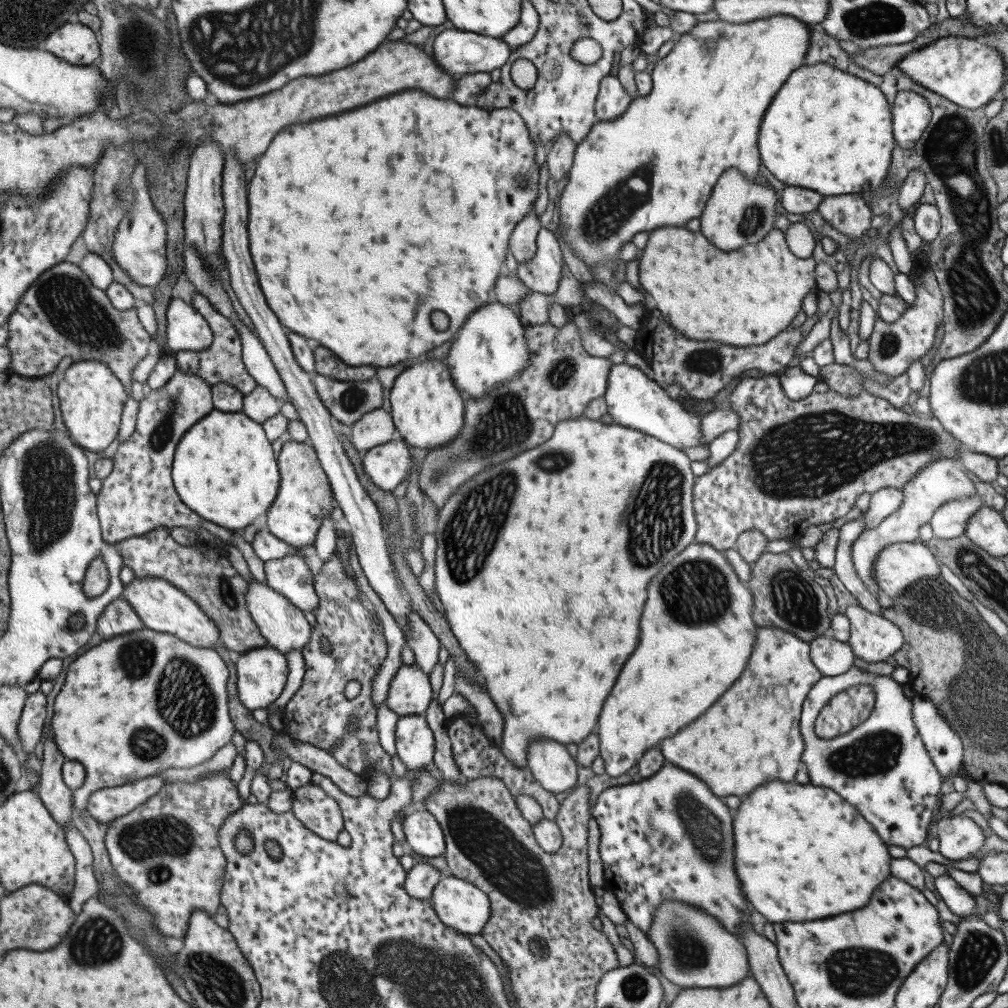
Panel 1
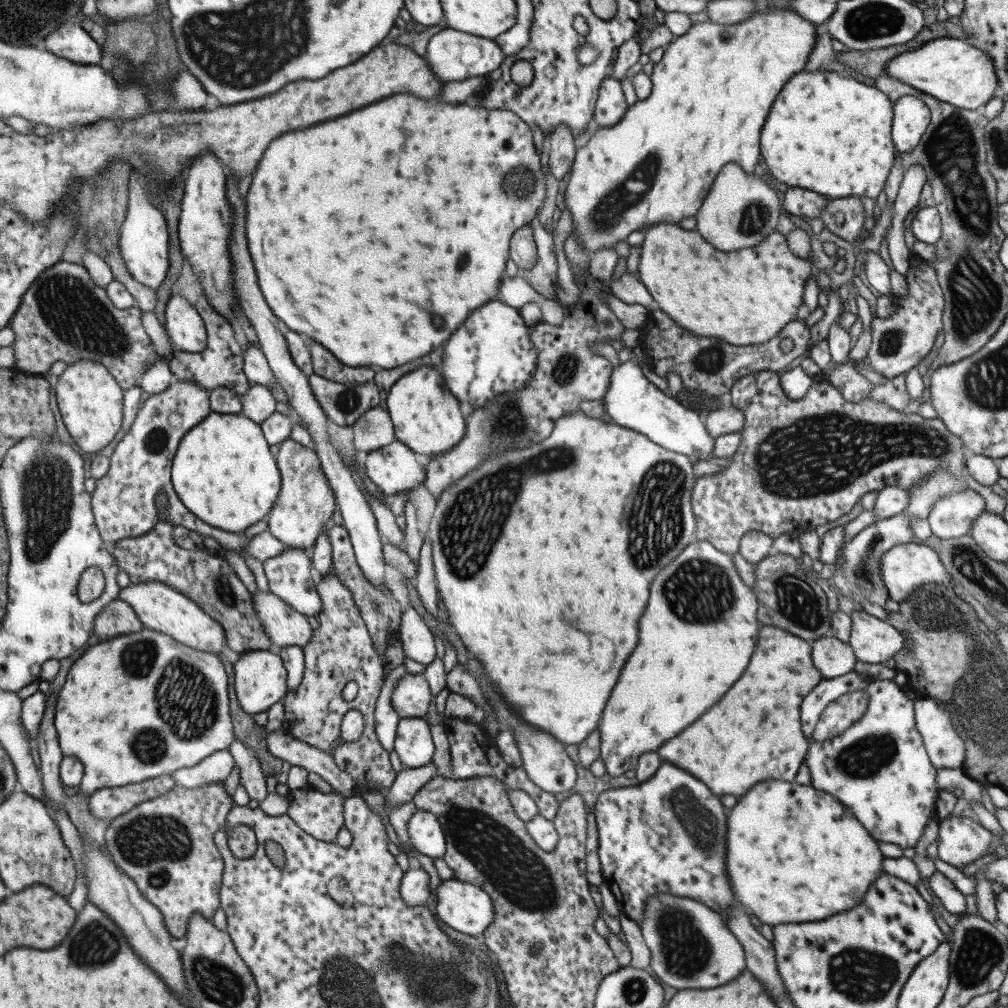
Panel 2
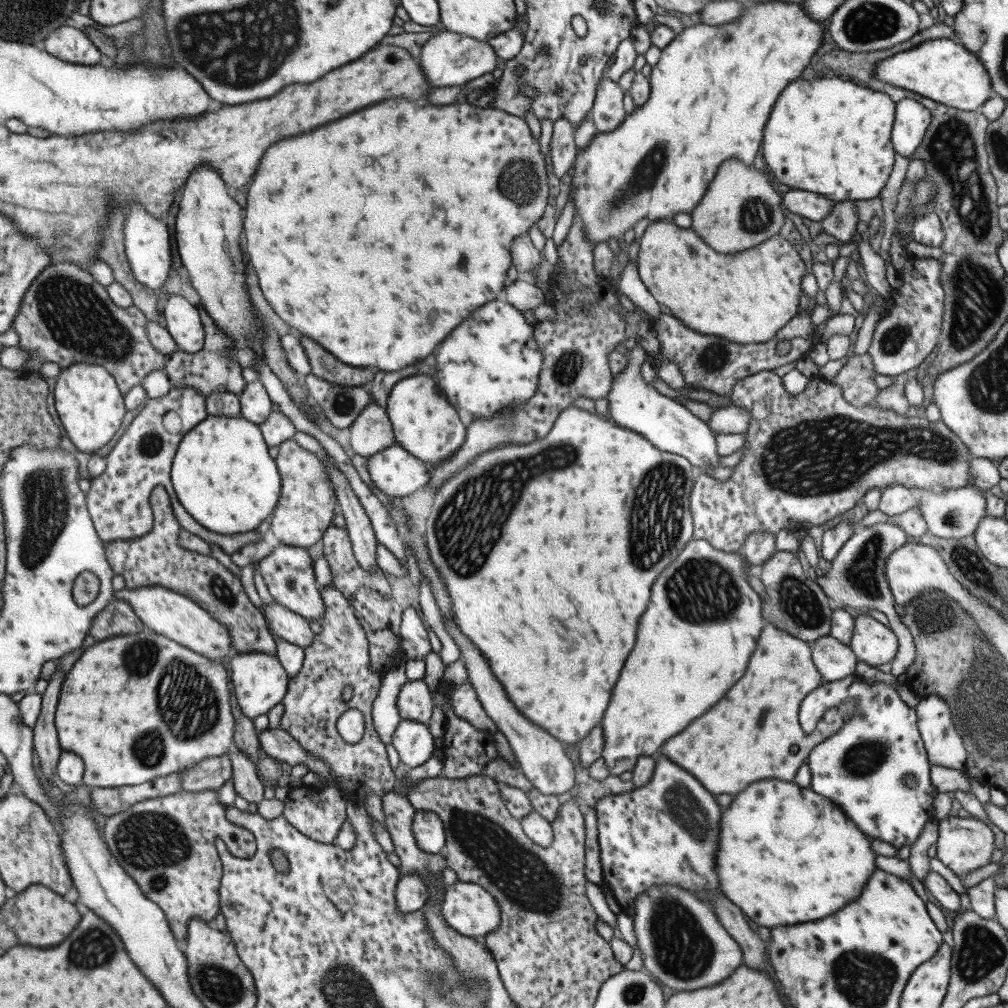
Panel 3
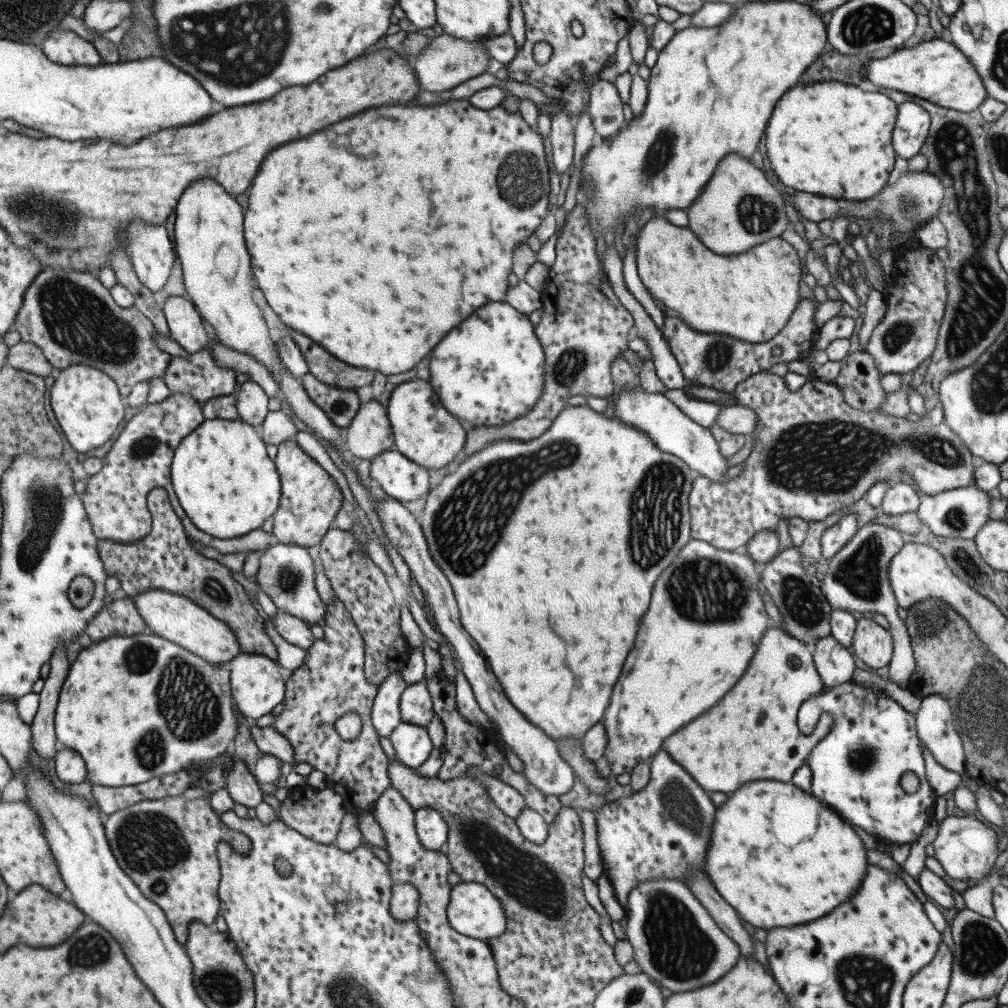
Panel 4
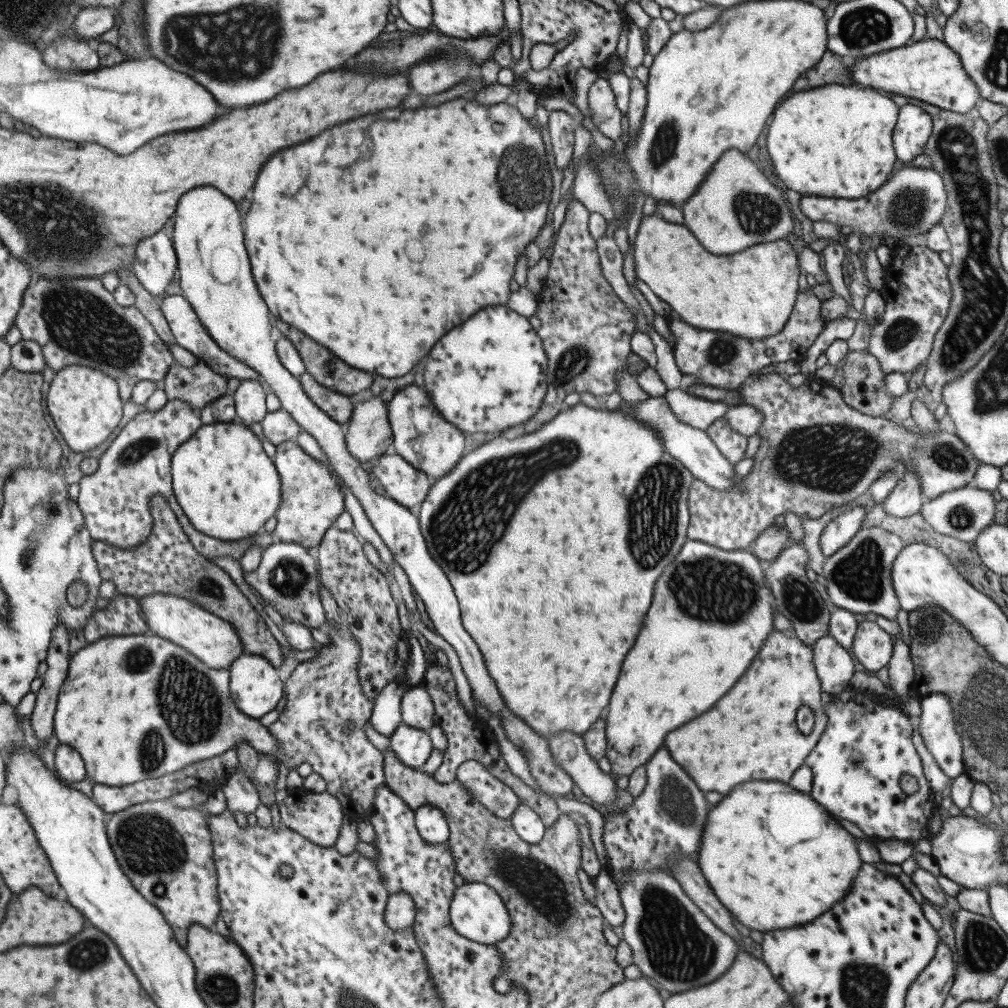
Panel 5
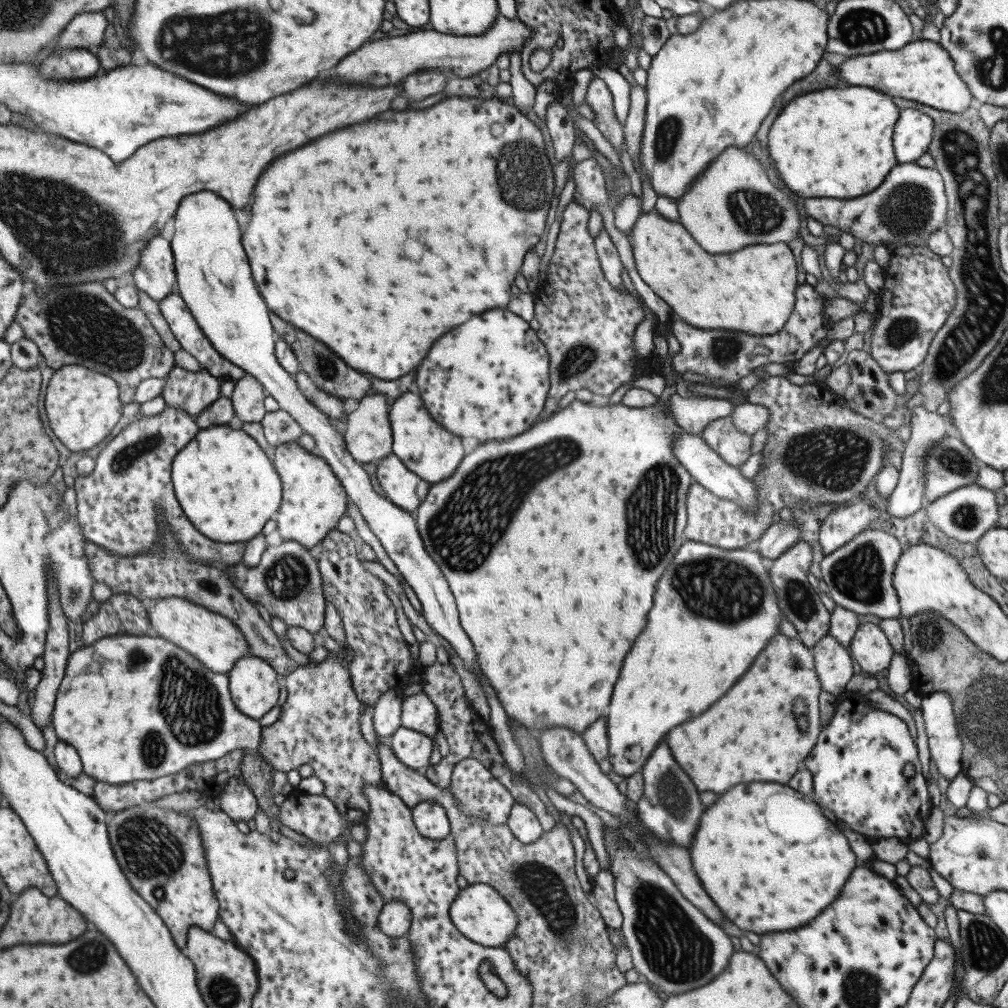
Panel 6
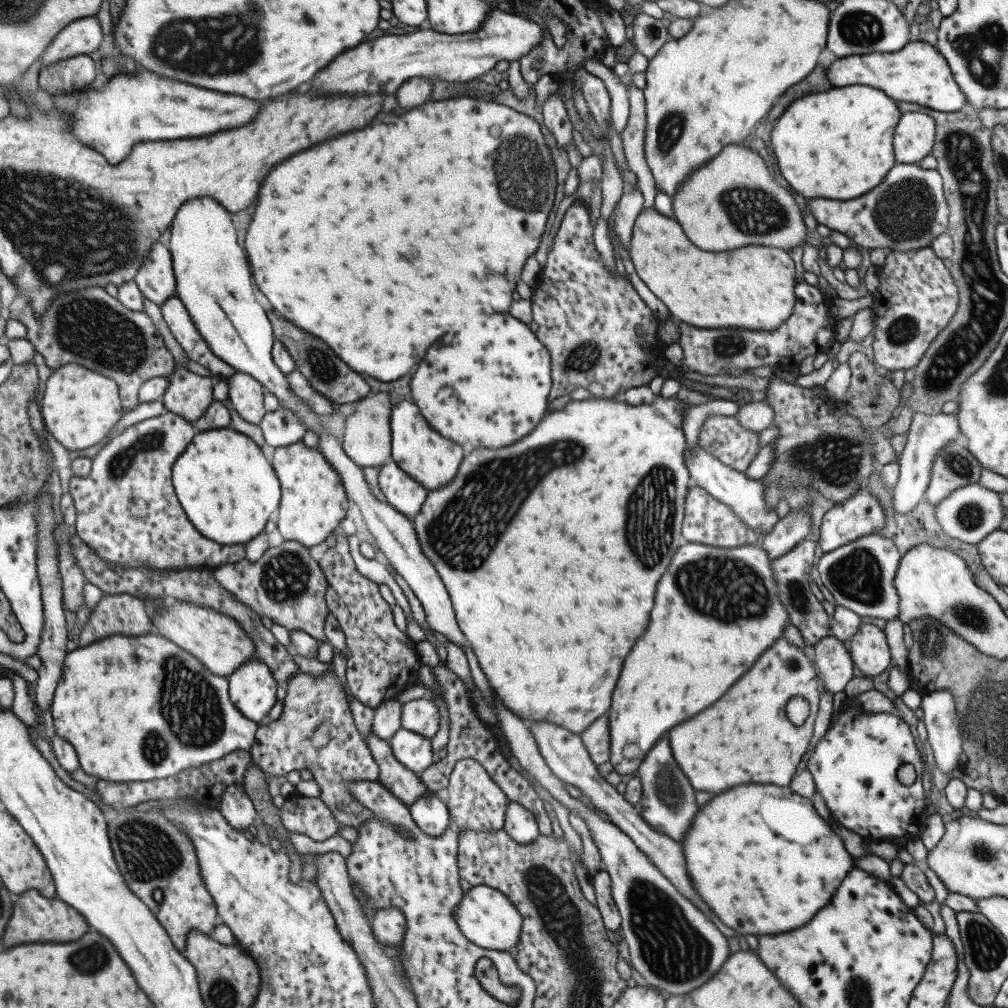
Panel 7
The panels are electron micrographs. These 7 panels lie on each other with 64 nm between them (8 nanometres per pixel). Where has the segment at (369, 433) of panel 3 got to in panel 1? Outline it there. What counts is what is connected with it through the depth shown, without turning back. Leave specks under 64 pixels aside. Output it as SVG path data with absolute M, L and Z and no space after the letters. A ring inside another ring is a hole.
M381 407L366 412L359 420L350 424L350 427L350 441L360 453L396 438L392 418Z

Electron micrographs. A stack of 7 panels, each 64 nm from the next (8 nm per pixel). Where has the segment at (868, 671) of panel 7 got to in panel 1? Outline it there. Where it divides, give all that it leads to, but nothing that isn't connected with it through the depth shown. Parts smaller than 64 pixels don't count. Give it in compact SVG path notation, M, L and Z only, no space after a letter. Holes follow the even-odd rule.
M847 606L843 615L849 624L847 645L855 658L883 662L902 648L902 632L889 620L861 606Z

